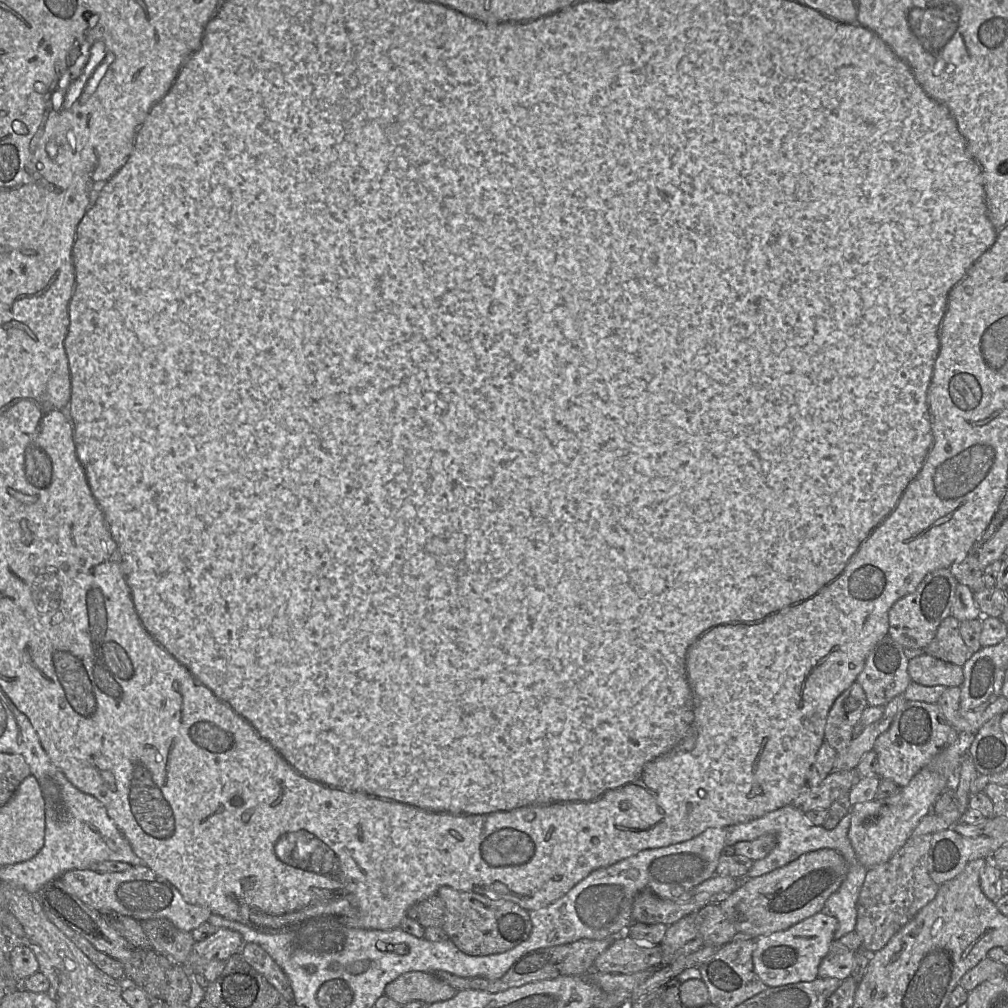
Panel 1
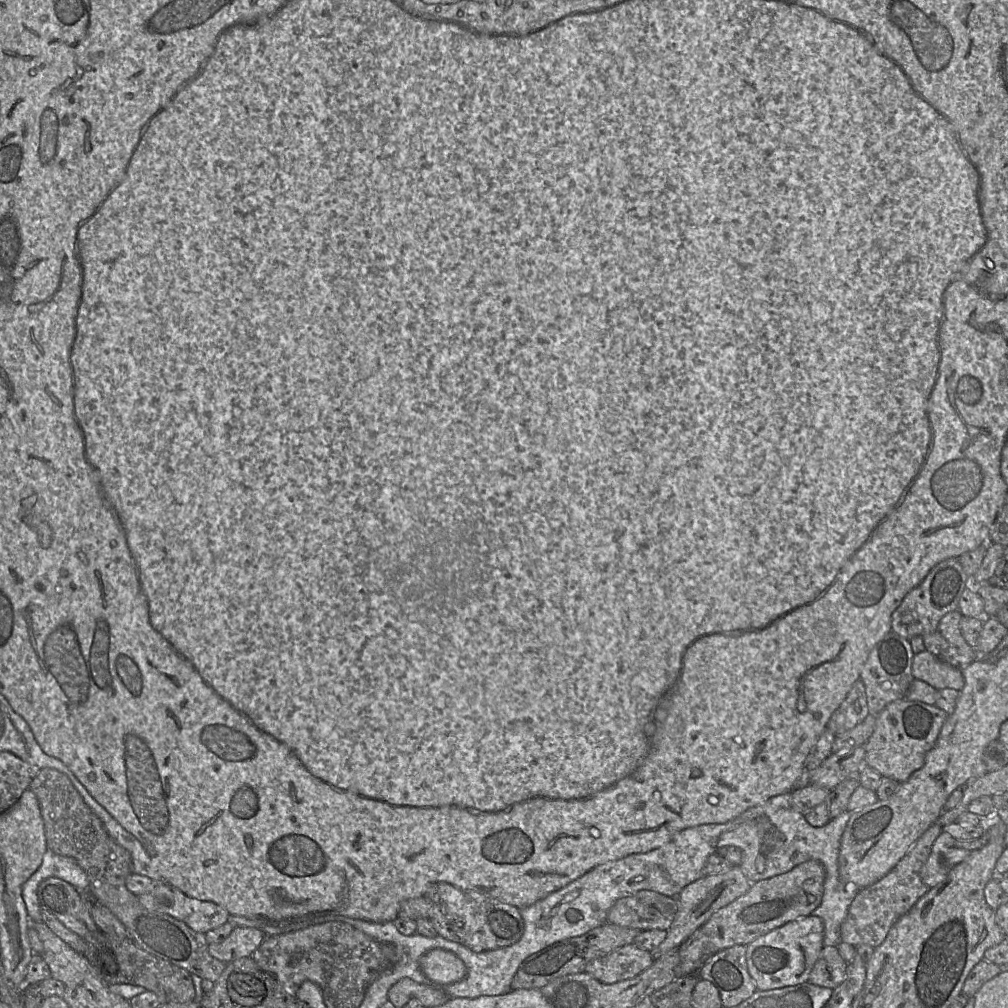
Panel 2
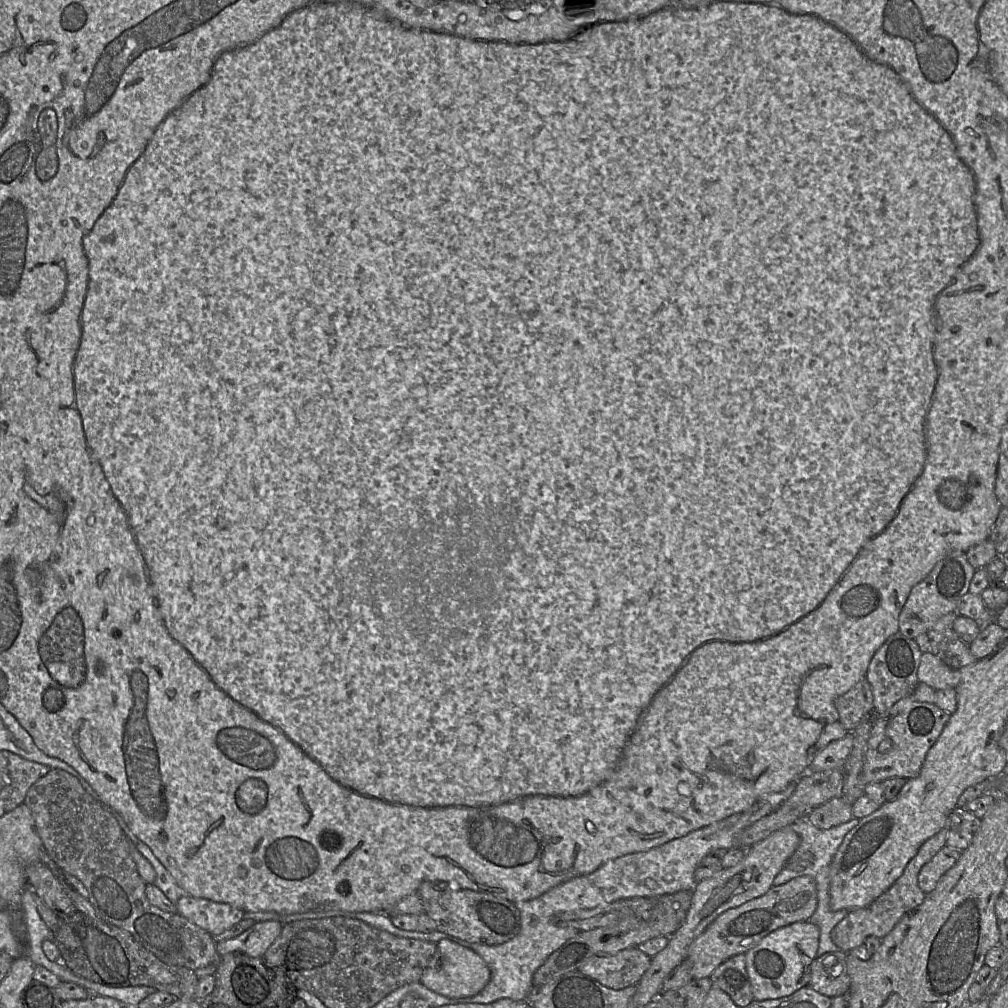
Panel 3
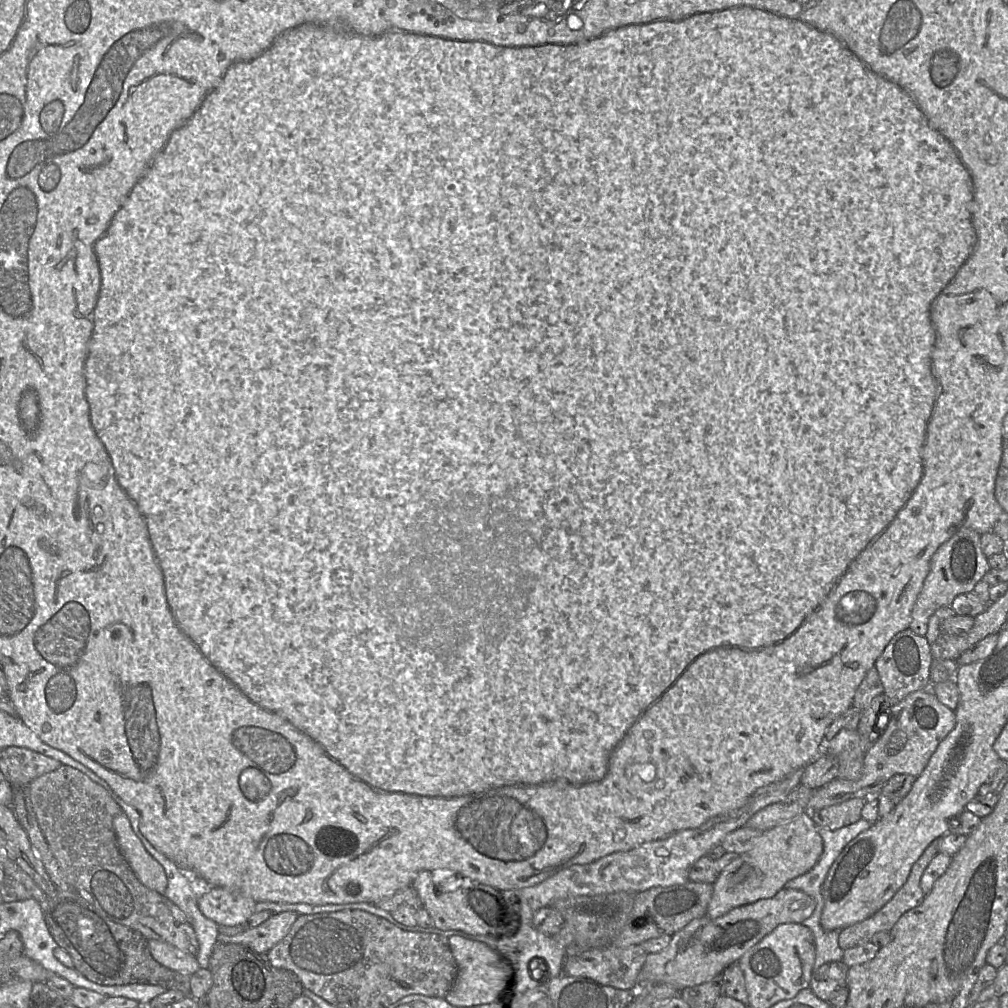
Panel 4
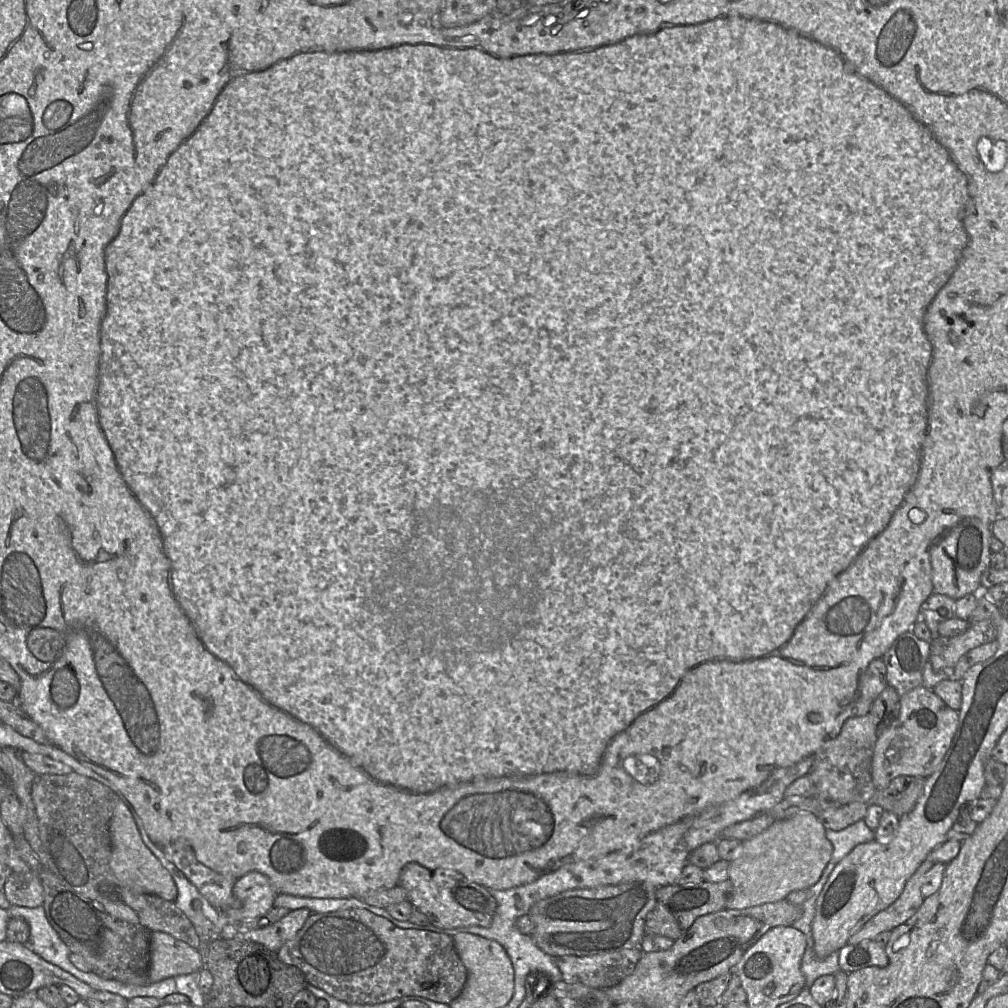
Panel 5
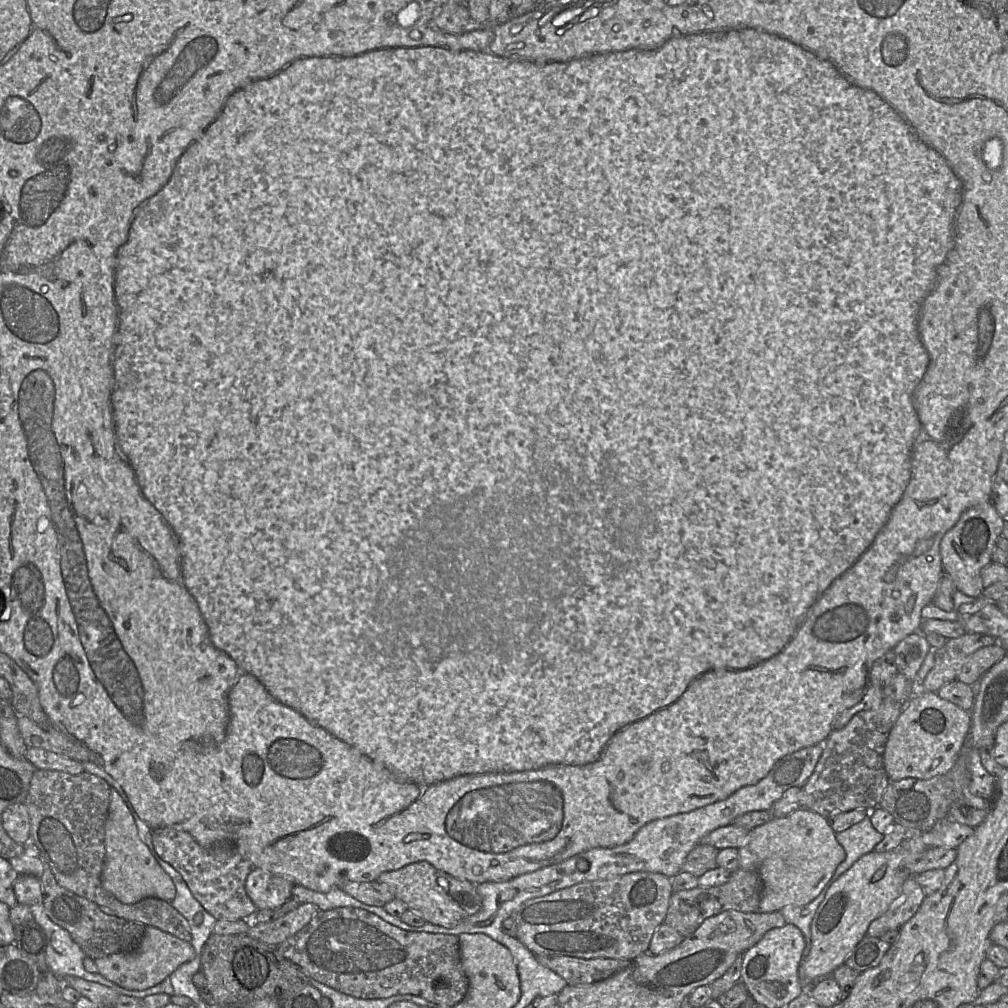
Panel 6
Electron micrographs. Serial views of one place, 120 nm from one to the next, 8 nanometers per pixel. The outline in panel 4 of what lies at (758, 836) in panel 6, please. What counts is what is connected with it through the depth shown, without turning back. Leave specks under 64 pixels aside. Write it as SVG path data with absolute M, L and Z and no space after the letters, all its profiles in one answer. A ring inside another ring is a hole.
M809 812L766 830L748 851L718 874L712 884L713 893L706 916L714 919L738 906L775 896L789 880L811 870L822 852L823 840Z

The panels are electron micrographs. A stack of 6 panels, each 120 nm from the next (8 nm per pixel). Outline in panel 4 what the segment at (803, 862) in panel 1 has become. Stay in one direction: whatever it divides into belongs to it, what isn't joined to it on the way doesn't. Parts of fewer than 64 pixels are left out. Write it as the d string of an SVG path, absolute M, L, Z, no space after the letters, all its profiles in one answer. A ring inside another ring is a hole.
M782 888L775 896L760 899L751 904L738 906L717 918L709 918L706 915L694 919L683 929L672 935L670 944L658 953L648 954L643 968L639 974L639 986L669 984L681 991L687 987L693 987L711 980L729 965L738 962L739 959L755 944L762 940L778 925L784 923L802 923L814 911L815 900L803 891Z

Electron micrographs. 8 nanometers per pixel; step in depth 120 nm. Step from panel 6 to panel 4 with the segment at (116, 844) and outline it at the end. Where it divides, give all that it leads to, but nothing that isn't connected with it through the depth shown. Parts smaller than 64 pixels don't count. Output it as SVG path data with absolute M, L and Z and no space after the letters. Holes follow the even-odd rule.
M123 811L113 819L113 828L120 852L138 880L145 887L164 895L168 885L165 870L147 852Z

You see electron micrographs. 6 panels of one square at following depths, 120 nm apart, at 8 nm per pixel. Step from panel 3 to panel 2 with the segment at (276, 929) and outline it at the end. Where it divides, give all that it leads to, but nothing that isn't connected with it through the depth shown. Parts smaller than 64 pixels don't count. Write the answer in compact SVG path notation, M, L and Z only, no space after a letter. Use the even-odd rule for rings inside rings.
M235 927L221 943L209 944L210 955L224 963L243 957L251 957L253 952L265 940L266 935L258 928Z

